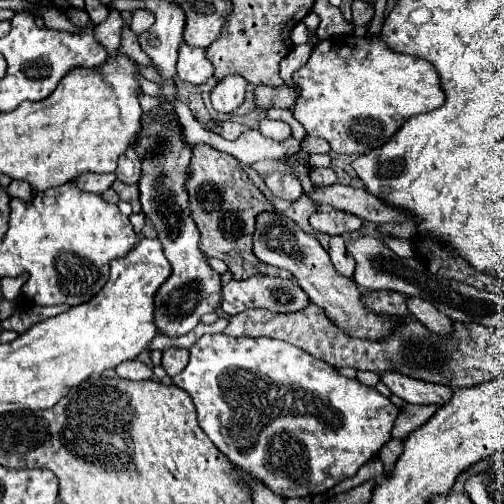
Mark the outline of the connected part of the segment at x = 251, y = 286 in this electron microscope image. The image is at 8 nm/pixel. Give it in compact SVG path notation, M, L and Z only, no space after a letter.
M251 276L247 280L231 280L229 284L223 286L223 300L221 300L221 308L229 316L235 316L249 308L265 308L271 312L287 314L287 312L297 312L307 304L309 304L309 296L299 288L295 280L283 280L275 276Z

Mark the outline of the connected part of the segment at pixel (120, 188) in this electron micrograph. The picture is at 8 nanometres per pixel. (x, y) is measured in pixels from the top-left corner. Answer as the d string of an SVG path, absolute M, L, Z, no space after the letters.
M115 180L113 190L119 194L121 200L125 200L125 202L129 202L129 204L133 206L133 212L135 212L135 214L141 212L141 204L139 204L139 188L137 188L137 184L125 184L125 182L121 182L121 180Z

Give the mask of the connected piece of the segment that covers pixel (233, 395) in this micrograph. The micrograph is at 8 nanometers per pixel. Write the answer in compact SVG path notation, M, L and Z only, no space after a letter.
M205 334L191 346L191 360L181 374L173 376L173 384L185 388L193 396L199 426L209 440L237 468L283 498L325 494L339 482L353 478L391 438L399 414L399 408L379 394L377 388L365 386L357 378L345 378L327 362L273 338Z

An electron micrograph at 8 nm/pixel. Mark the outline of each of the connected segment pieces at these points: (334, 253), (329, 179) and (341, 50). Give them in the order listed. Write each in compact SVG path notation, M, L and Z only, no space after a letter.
M333 236L331 238L331 250L329 250L329 256L337 268L337 272L345 278L351 278L353 272L355 272L355 264L353 264L353 258L345 252L345 240L341 236Z
M313 168L311 182L315 186L331 186L337 182L337 174L333 172L333 168Z
M333 36L333 38L327 38L327 40L321 40L315 44L313 52L311 52L311 58L309 62L299 68L295 74L293 74L293 82L301 88L301 94L297 98L297 104L293 108L293 116L305 126L307 130L307 136L317 136L317 138L323 138L331 144L331 150L335 152L343 152L343 154L367 154L379 146L383 146L385 142L389 142L393 138L393 134L415 114L423 114L423 112L429 112L429 110L435 110L439 108L443 102L445 102L445 92L439 84L439 76L435 72L435 68L427 62L427 60L421 60L417 56L409 56L409 54L397 54L393 50L389 50L383 42L381 36Z

